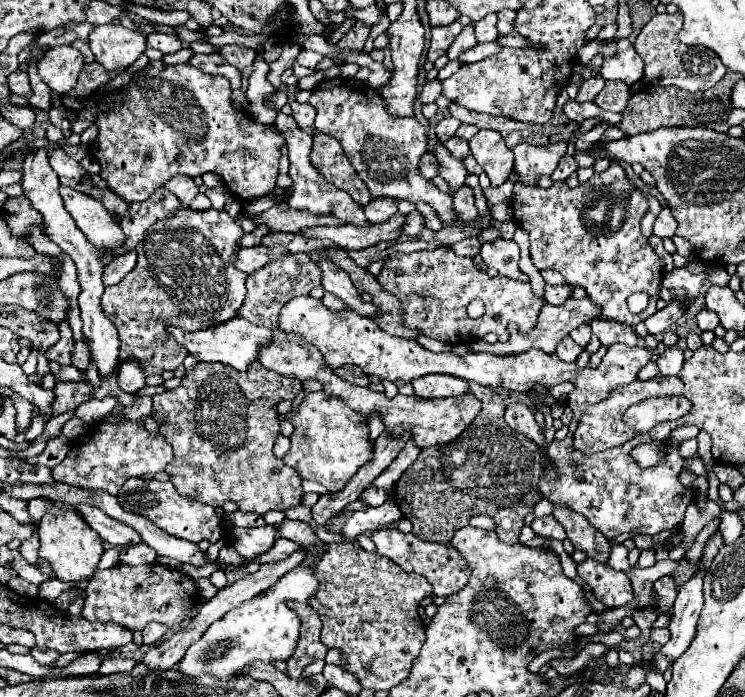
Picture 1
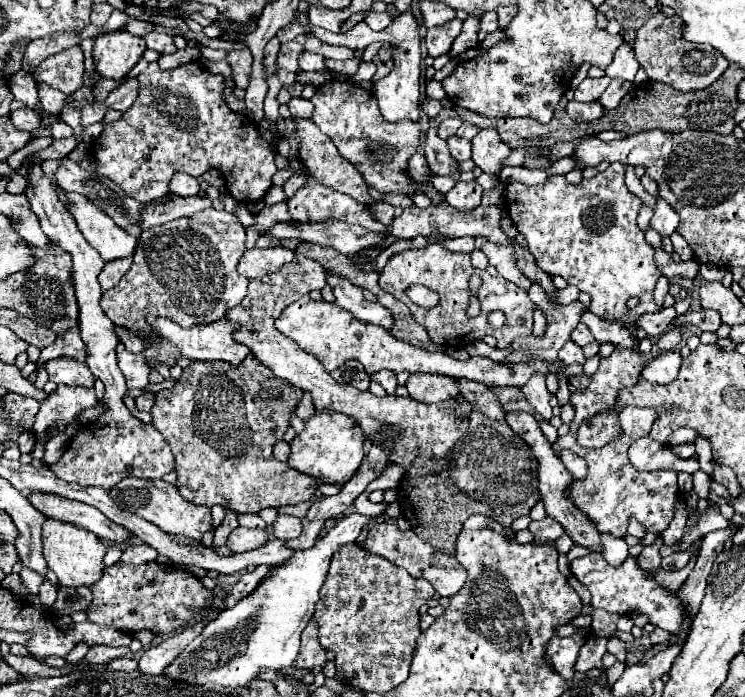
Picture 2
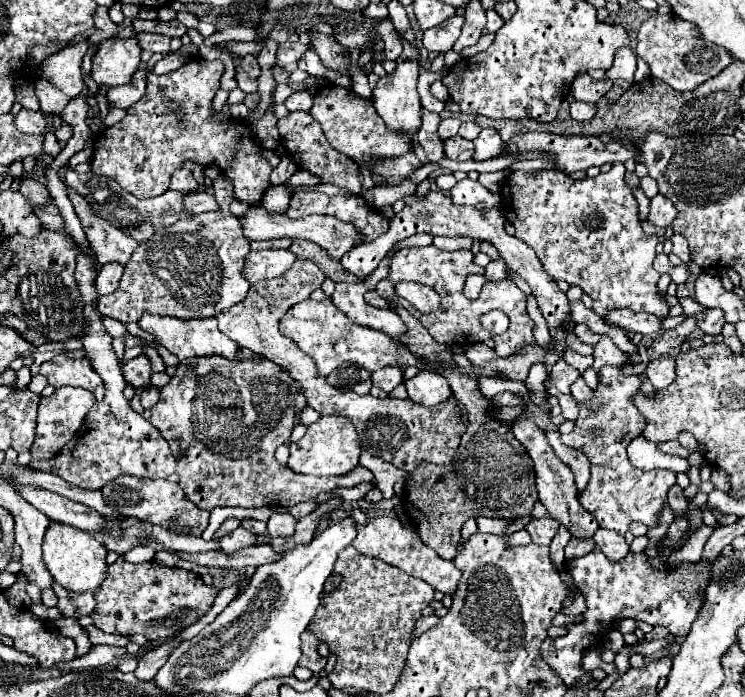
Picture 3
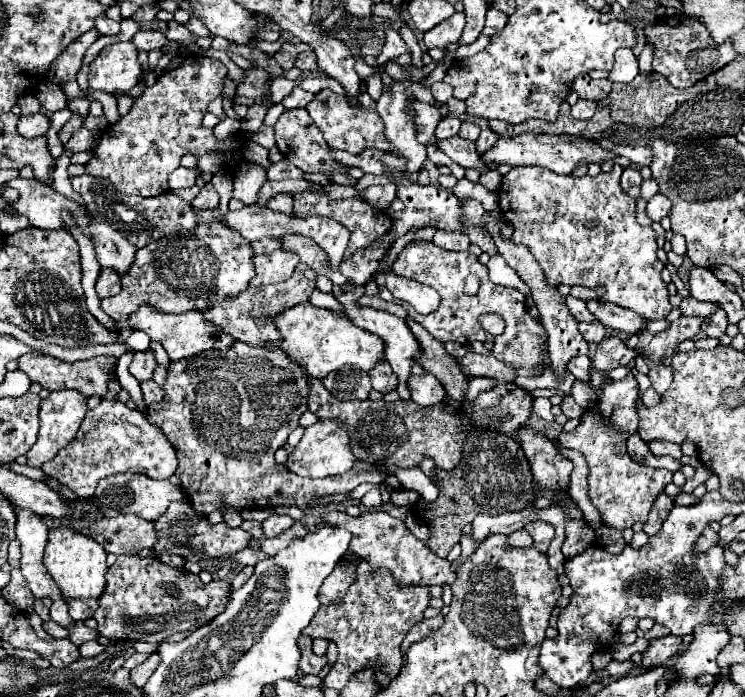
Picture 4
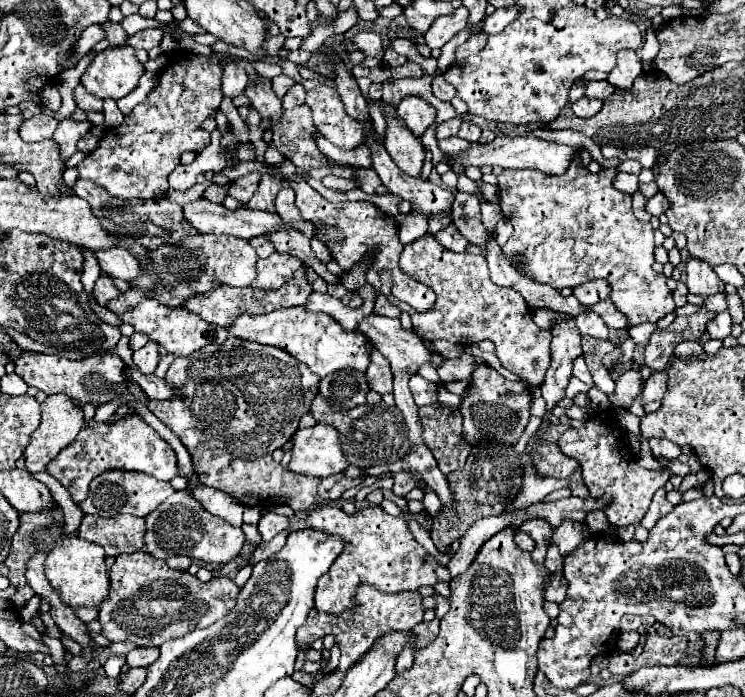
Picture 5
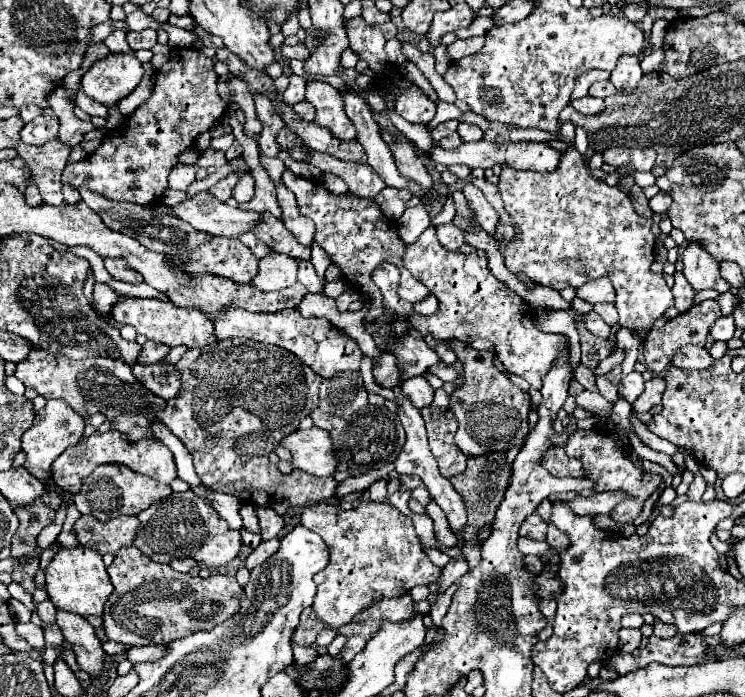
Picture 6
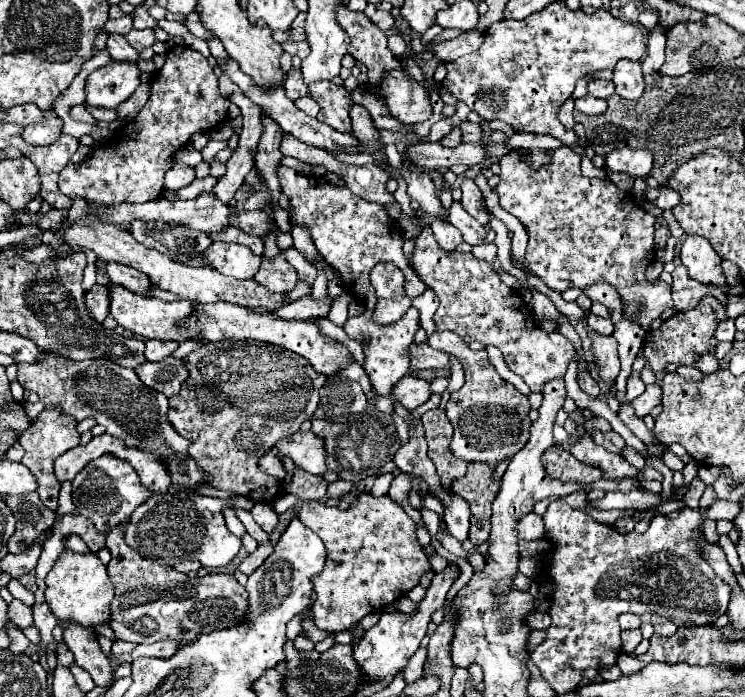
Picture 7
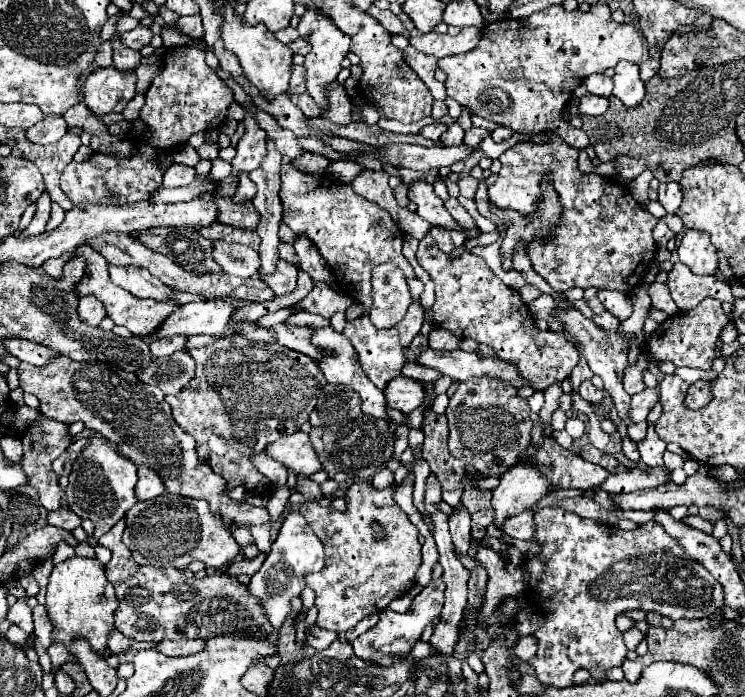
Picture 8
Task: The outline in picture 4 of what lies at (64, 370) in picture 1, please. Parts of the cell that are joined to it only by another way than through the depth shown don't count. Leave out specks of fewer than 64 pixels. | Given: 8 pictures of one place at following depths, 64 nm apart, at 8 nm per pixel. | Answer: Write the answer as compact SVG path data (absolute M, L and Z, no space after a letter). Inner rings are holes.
M40 354L22 356L18 360L18 368L22 372L26 372L32 382L40 382L48 390L72 388L72 390L84 392L86 396L94 396L94 394L104 396L104 392L108 392L108 364L104 364L104 360L112 360L112 368L116 368L116 358L112 358L112 356L96 356L96 358L90 358L90 360L70 364L70 362L58 360L54 356L40 356Z

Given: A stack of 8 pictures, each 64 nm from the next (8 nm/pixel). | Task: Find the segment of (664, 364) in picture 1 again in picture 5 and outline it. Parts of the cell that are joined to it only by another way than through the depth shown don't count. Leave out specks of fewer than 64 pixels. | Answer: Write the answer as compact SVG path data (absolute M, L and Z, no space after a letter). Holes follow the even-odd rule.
M652 372L650 378L646 380L642 400L644 400L644 402L662 400L662 396L664 396L664 392L666 392L666 386L668 386L668 374L666 374L666 372Z

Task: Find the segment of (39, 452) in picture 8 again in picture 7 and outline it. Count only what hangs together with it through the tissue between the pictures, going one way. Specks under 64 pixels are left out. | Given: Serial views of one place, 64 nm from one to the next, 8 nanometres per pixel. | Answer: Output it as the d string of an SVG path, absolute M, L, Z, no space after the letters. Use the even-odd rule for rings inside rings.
M58 404L56 406L46 406L32 420L30 428L18 440L22 444L22 448L26 450L26 454L22 458L22 464L36 476L36 480L40 484L40 488L38 488L40 500L44 502L44 506L48 506L52 510L58 508L58 492L60 492L60 482L54 476L54 460L58 456L62 456L66 450L80 444L80 432L76 430L76 424L78 424L78 420L70 414L64 414Z

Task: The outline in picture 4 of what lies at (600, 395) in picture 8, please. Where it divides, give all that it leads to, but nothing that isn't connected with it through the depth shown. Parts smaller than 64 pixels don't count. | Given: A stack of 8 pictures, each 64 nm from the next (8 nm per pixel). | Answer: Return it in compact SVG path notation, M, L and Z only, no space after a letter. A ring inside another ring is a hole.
M574 356L574 358L568 362L568 370L570 370L578 380L588 382L588 378L590 378L590 358L588 358L588 356Z

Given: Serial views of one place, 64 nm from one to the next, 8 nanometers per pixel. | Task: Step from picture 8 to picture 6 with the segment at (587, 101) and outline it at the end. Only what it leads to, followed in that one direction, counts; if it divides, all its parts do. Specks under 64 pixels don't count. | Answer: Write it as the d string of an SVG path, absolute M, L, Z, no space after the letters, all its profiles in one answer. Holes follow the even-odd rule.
M584 96L580 100L572 102L574 110L584 114L584 116L592 116L592 114L600 114L604 110L604 100L600 98L592 98L592 96Z

